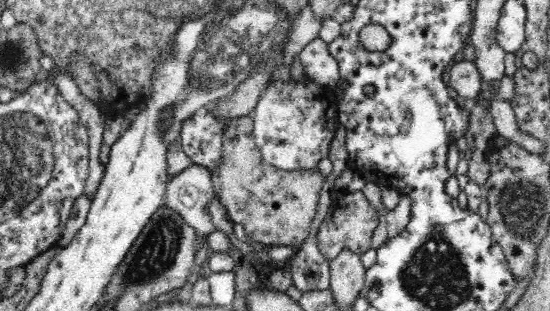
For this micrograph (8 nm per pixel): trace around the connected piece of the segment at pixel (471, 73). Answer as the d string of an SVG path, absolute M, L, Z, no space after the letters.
M464 59L454 63L449 72L449 83L464 98L477 99L485 83L482 80L481 70L478 70L477 63Z

